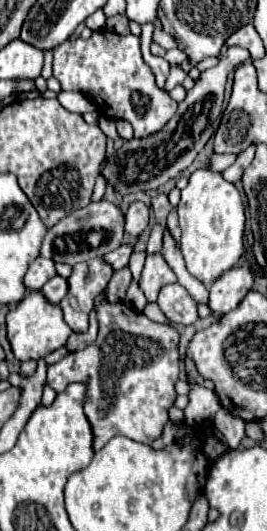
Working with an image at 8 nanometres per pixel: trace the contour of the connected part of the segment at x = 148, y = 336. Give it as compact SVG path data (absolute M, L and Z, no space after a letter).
M102 290L94 300L94 310L98 314L100 332L94 344L86 346L84 350L70 352L60 362L48 366L48 386L56 392L62 392L68 384L84 380L88 384L88 396L84 402L84 412L94 430L94 450L100 450L110 438L114 436L128 436L142 444L152 444L160 438L166 422L168 422L168 408L174 406L176 390L174 384L178 382L178 330L170 324L152 322L138 310L134 310L126 302L108 302L106 290Z

